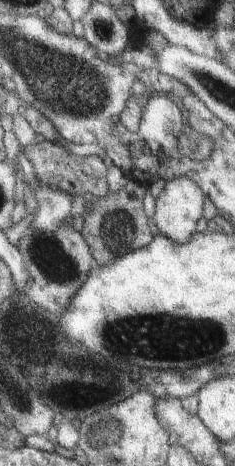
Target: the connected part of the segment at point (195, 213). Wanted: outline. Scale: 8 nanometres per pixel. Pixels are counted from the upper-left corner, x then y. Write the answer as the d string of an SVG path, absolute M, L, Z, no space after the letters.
M187 176L172 177L165 182L165 188L155 198L155 214L153 222L157 225L161 235L183 243L193 235L197 221L202 217L205 196L201 188Z

